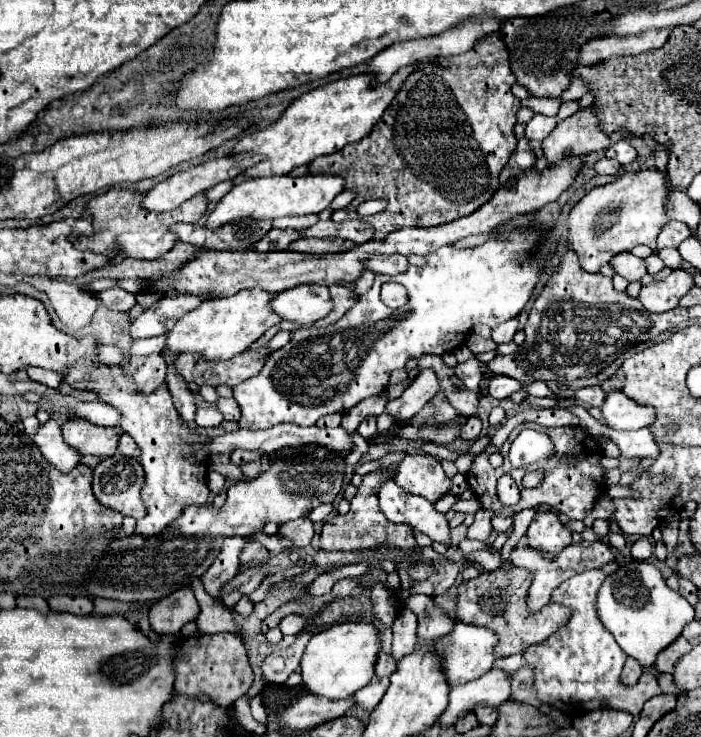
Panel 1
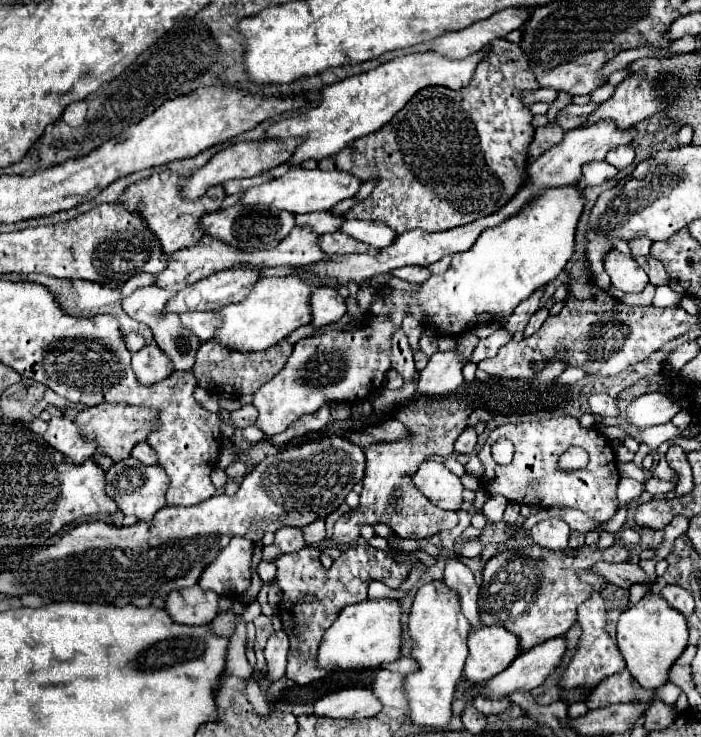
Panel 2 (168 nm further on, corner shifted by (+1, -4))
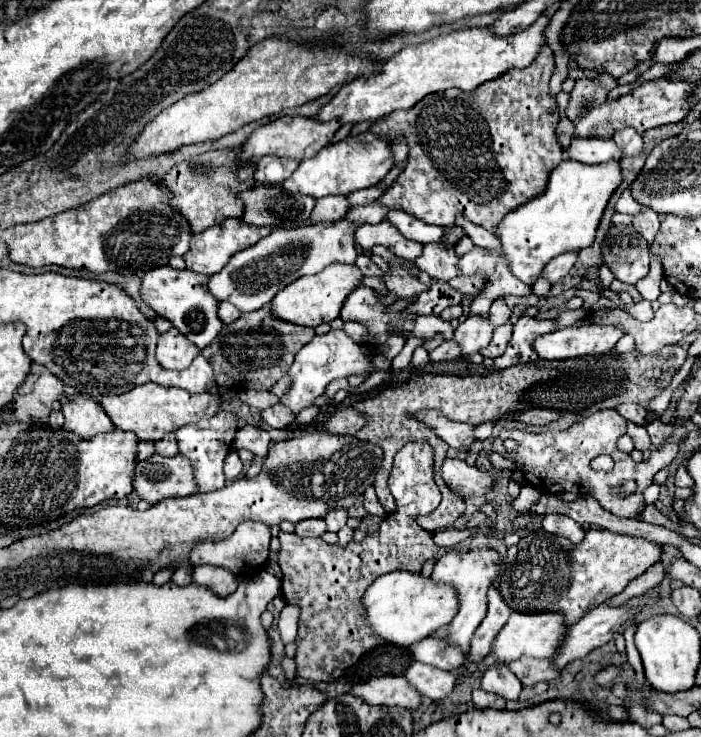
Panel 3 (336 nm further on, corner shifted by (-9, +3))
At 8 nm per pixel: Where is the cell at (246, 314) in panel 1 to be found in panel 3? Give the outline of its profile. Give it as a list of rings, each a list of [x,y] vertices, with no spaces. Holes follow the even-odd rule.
[[[330,264],[322,272],[314,276],[302,276],[296,282],[288,284],[284,290],[280,290],[278,296],[272,300],[272,312],[280,320],[310,328],[316,328],[322,322],[332,322],[340,316],[344,300],[354,288],[360,286],[362,278],[364,274],[354,264]]]

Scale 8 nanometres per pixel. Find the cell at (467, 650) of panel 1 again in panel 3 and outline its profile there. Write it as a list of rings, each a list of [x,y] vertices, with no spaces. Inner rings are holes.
[[[512,612],[506,626],[496,636],[494,648],[490,654],[496,658],[496,662],[502,662],[502,664],[508,664],[508,662],[524,658],[524,656],[552,660],[564,642],[566,630],[568,630],[566,618],[560,612],[538,612],[538,614]]]

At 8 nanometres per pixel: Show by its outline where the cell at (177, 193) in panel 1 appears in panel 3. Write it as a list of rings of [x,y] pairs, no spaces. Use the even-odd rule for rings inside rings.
[[[282,116],[270,124],[254,130],[254,134],[242,146],[240,160],[242,162],[248,162],[252,158],[258,160],[258,158],[268,156],[268,154],[280,156],[280,158],[296,158],[296,160],[312,158],[312,156],[316,156],[316,152],[320,152],[322,148],[332,144],[332,138],[338,132],[338,128],[340,128],[340,120],[320,122],[316,118],[306,118],[306,116]]]

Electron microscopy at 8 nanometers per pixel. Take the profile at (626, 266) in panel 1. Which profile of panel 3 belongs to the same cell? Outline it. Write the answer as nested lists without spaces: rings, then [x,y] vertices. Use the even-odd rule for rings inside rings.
[[[632,224],[610,226],[602,242],[604,264],[624,284],[636,284],[650,270],[646,238]]]

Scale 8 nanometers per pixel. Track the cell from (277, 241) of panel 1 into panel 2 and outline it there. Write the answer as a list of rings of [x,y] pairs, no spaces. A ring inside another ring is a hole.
[[[316,213],[316,215],[298,215],[296,217],[296,225],[298,227],[306,227],[310,231],[314,231],[316,235],[322,233],[332,233],[340,227],[340,223],[344,221],[344,217],[334,217],[330,213]]]

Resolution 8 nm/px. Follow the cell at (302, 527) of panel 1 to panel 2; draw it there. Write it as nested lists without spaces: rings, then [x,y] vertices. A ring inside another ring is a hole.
[[[320,519],[314,521],[314,523],[310,523],[310,525],[306,525],[302,531],[304,531],[304,543],[306,543],[308,547],[320,543],[320,541],[324,539],[324,535],[326,535],[324,521],[320,521]]]

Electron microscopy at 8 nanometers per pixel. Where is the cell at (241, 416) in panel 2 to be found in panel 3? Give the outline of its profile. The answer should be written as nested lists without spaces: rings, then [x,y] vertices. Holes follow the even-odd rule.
[[[276,404],[276,406],[272,406],[272,408],[262,410],[262,420],[264,420],[268,426],[272,426],[272,428],[288,428],[288,426],[296,420],[296,416],[290,414],[286,406]]]

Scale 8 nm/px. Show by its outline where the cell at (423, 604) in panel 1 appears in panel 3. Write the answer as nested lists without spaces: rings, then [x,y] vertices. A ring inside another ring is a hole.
[[[482,546],[482,548],[474,548],[474,550],[466,550],[466,552],[456,552],[456,550],[448,550],[444,556],[438,558],[432,578],[434,580],[442,580],[448,584],[454,584],[458,598],[460,598],[460,612],[456,614],[456,618],[452,620],[450,628],[448,628],[448,636],[446,640],[456,642],[462,646],[462,650],[468,654],[468,646],[472,640],[474,630],[478,628],[478,624],[484,620],[486,610],[488,610],[488,588],[494,584],[494,580],[498,578],[500,572],[500,564],[502,558],[494,548]]]

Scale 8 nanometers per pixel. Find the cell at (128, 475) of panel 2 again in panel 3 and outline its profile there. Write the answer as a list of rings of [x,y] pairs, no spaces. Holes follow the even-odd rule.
[[[152,454],[150,458],[136,464],[134,490],[142,500],[156,504],[164,498],[184,498],[198,492],[192,464],[186,456],[178,454],[172,458]]]

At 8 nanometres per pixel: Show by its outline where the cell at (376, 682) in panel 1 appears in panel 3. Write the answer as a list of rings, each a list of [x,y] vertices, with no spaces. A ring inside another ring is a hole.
[[[412,662],[406,670],[406,678],[422,696],[428,696],[434,702],[444,700],[456,686],[456,674],[446,672],[422,662]]]

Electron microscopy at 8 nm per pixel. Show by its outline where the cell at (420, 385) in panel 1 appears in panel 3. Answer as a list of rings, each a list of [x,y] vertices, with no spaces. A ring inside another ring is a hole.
[[[470,312],[470,316],[456,328],[454,340],[462,346],[462,354],[474,354],[490,342],[492,332],[494,326],[490,324],[488,316],[478,316]]]

